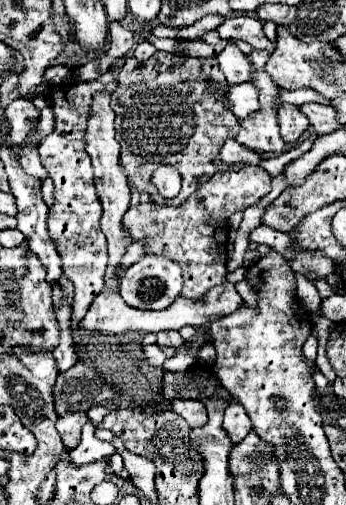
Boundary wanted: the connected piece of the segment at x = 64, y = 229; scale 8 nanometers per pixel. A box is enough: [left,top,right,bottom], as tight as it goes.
[38,71,116,347]

